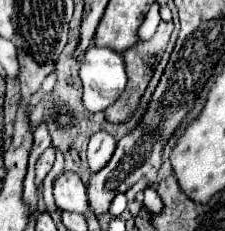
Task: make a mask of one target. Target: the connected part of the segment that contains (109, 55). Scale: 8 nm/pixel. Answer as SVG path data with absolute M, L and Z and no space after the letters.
M92 46L84 54L80 66L80 80L84 86L84 106L90 112L102 112L114 104L126 86L124 58L110 48Z

